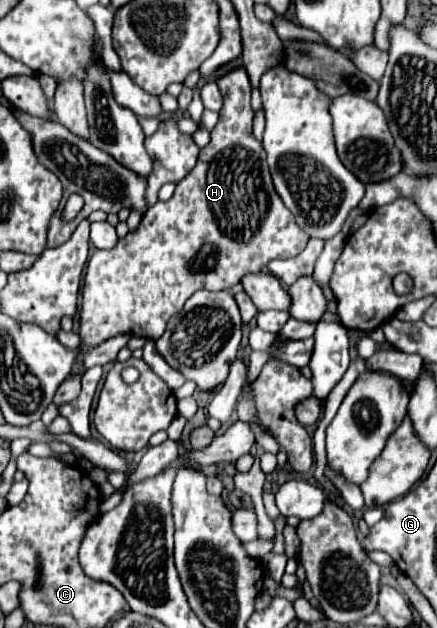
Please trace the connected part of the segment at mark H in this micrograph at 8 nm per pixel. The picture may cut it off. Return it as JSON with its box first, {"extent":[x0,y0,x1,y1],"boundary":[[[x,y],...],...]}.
{"extent":[77,69,309,361],"boundary":[[[235,69],[217,81],[223,93],[223,109],[219,121],[211,131],[211,141],[199,151],[193,171],[177,183],[169,201],[157,201],[143,215],[137,231],[119,239],[113,249],[97,249],[87,265],[81,301],[81,329],[83,351],[77,357],[83,361],[83,353],[115,335],[137,335],[145,339],[159,339],[173,313],[199,289],[225,291],[249,273],[261,273],[269,261],[287,259],[301,253],[309,241],[309,235],[301,231],[293,219],[293,213],[283,207],[277,195],[265,151],[253,137],[253,109],[251,109],[251,83],[245,69]]]}

